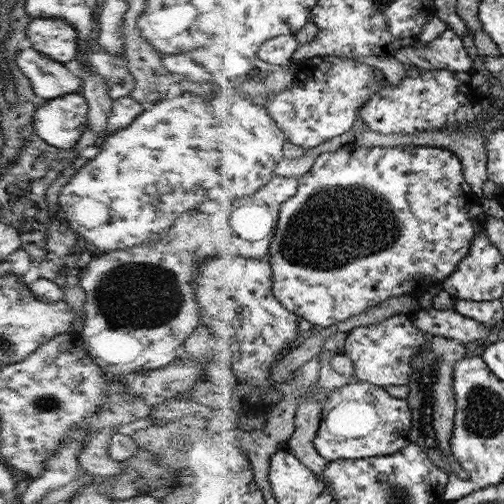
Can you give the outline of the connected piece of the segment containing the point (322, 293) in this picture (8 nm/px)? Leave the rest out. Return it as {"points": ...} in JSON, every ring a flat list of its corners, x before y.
{"points":[[358,139,354,143,348,143,344,145,340,149,335,152,325,152,322,153,316,159,313,169,310,170,307,174,305,174,301,178,301,188,296,197,292,198,288,203,285,203,282,211,281,217,278,223,278,232,275,235,274,242,272,242,269,261,272,265,272,268,275,270,275,286,274,291,275,295,278,296,280,302,284,303,284,307,288,308,288,310,292,311,292,313,297,314,301,318,306,319,310,323,314,325,318,325,319,328,334,328,335,324,338,322,344,322,344,320,348,320,348,318,352,318,352,316,358,316,358,314,362,314,363,312,367,312,368,308,372,308,374,306,378,306,378,304,382,304,382,302,386,302,386,300,390,300,392,297,402,296,404,294,412,294,420,284,424,284,424,280,426,280,426,284,428,286,432,286,434,282,439,282,443,288,446,282,446,279,456,272,459,269,459,264,462,261,467,259,469,250,471,249,471,245,474,244,476,240,476,236,480,236,482,232,486,232,486,216,483,214,482,209,482,197,475,194,472,191,471,184,468,183,467,176,465,174,465,165,461,157,456,153,456,151,450,150,450,148,446,147,427,147,422,145,398,145,395,147,387,147,387,146,375,146,375,147,365,147,364,145,358,144]]}

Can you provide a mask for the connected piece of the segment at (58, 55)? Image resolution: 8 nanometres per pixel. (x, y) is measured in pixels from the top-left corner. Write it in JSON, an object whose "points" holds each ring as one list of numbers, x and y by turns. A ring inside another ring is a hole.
{"points":[[36,18,30,22,28,30,28,38,32,40,32,48,52,60,73,66,77,58,78,52,78,36,76,30,72,30,72,26,68,26,68,22,64,22,62,18]]}

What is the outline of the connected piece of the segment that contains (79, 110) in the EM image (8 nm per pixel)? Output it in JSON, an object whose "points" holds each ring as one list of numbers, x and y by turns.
{"points":[[79,92,45,100,34,113,34,128,52,146,72,149,87,126,88,105]]}

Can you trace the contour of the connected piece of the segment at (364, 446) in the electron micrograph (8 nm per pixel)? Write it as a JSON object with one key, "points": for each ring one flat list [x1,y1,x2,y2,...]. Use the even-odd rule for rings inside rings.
{"points":[[366,381,348,383,323,400,322,426,316,449,331,461,383,457,400,452,412,443,413,412,409,399,396,398,383,386]]}

